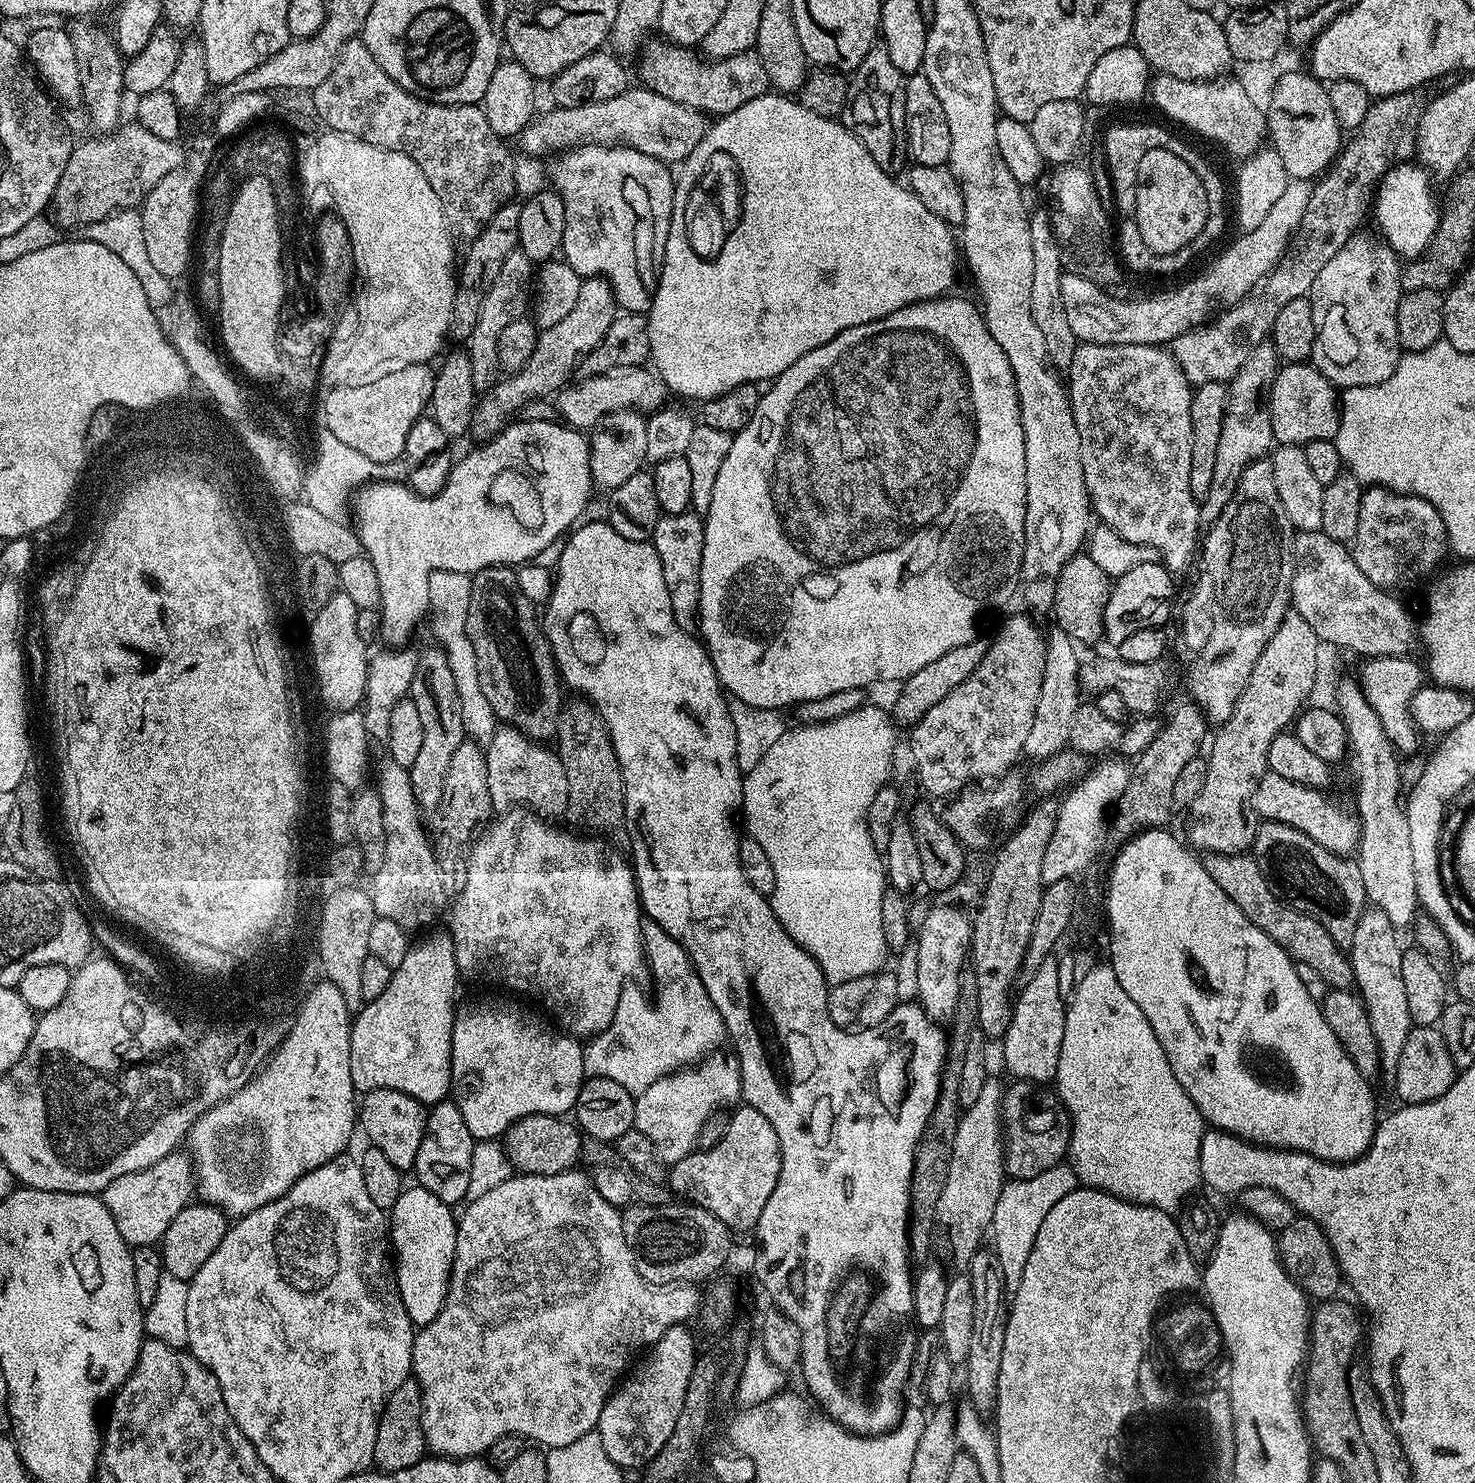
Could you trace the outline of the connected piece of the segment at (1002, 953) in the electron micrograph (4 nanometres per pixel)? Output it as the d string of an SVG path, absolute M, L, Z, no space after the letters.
M1059 799L1044 800L1033 806L1028 817L1025 815L1019 821L1018 827L1007 837L1009 840L1001 846L996 856L996 865L988 876L984 901L976 916L974 912L970 971L977 980L978 1027L989 1041L999 1041L1010 1026L1014 1003L1012 983L1024 967L1024 955L1038 917L1039 903L1045 890L1042 884L1042 858L1050 842L1050 834L1054 834L1058 813Z

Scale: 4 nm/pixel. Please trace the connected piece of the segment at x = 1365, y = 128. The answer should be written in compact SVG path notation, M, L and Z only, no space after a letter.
M1399 92L1393 96L1381 96L1372 103L1362 126L1355 129L1353 136L1356 137L1343 145L1342 154L1332 161L1331 167L1313 185L1302 225L1304 245L1288 265L1285 263L1269 272L1255 291L1236 304L1225 307L1214 324L1209 323L1203 330L1183 332L1172 341L1170 353L1192 386L1232 380L1242 362L1254 354L1254 348L1271 337L1274 318L1278 318L1282 306L1311 293L1318 270L1322 270L1322 266L1326 266L1326 262L1330 262L1330 258L1334 258L1334 254L1338 254L1338 250L1342 250L1344 243L1352 239L1359 229L1356 227L1367 206L1369 209L1384 175L1393 171L1397 164L1413 159L1422 111L1422 104L1416 98L1416 92Z

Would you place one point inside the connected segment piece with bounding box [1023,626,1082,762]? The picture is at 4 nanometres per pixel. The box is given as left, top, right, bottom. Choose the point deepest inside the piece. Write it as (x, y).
(1060, 699)

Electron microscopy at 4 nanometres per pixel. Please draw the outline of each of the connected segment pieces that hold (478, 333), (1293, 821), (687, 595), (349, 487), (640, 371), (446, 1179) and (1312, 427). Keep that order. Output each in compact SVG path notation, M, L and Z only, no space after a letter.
M519 250L506 254L502 271L494 278L494 286L488 288L486 298L482 298L482 310L478 310L478 322L466 341L466 351L470 358L471 377L477 393L489 392L502 379L498 362L498 334L510 326L510 322L521 319L529 311L534 296L534 265L526 254Z
M1267 771L1258 782L1252 795L1252 809L1261 821L1273 820L1294 830L1306 834L1306 838L1314 838L1318 846L1326 846L1339 856L1348 856L1357 851L1360 842L1360 826L1357 817L1351 811L1331 804L1319 788L1308 788L1305 784L1290 782L1290 778L1282 778L1278 774Z
M693 510L661 515L650 542L658 554L658 562L662 562L662 578L666 578L666 590L670 590L670 610L674 610L676 624L682 626L682 630L695 633L700 627L700 571L704 545L702 516Z
M321 427L316 438L318 444L313 464L307 463L303 469L300 484L304 486L303 499L305 503L314 507L318 514L335 520L343 519L348 512L350 499L365 480L376 482L388 480L392 483L401 483L407 479L407 468L403 461L395 460L392 463L370 462L358 450L351 449L346 442L341 442L328 428Z
M651 367L618 368L614 372L604 372L601 376L581 379L577 388L565 386L555 397L554 405L559 419L567 427L577 430L592 430L604 416L623 408L635 408L638 412L651 414L669 403L670 393L664 380Z
M451 1099L440 1101L427 1109L426 1130L422 1138L422 1146L418 1146L418 1158L414 1175L419 1187L430 1190L442 1202L456 1206L460 1199L468 1196L470 1186L470 1158L472 1157L473 1139L470 1129L466 1127L466 1118L458 1110Z
M1285 363L1279 369L1268 395L1267 410L1272 423L1272 438L1276 444L1298 444L1319 440L1335 440L1340 425L1340 397L1335 384L1331 384L1311 363Z

